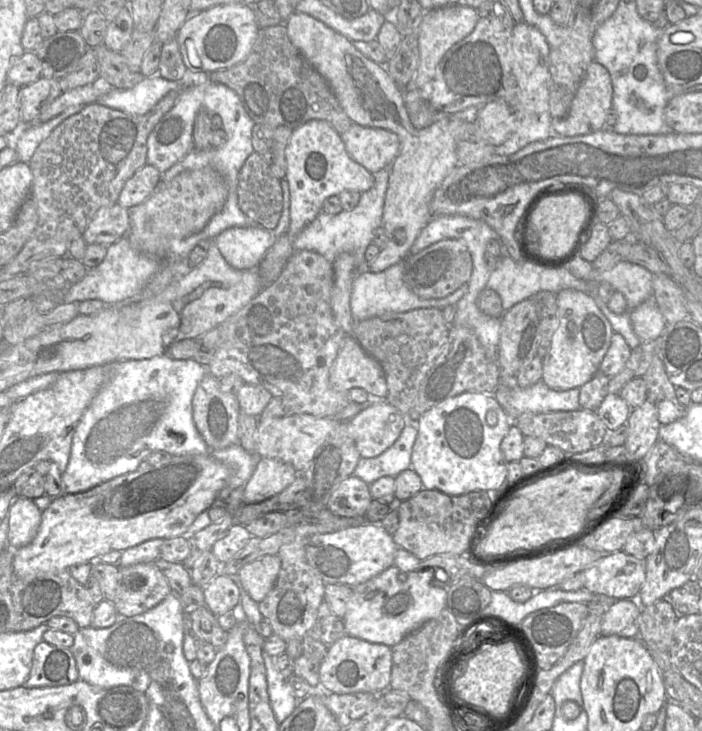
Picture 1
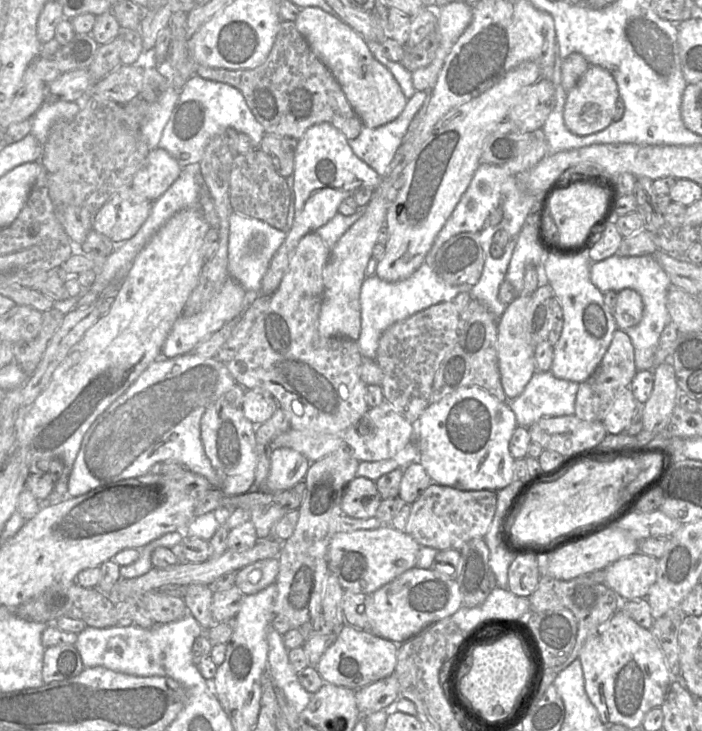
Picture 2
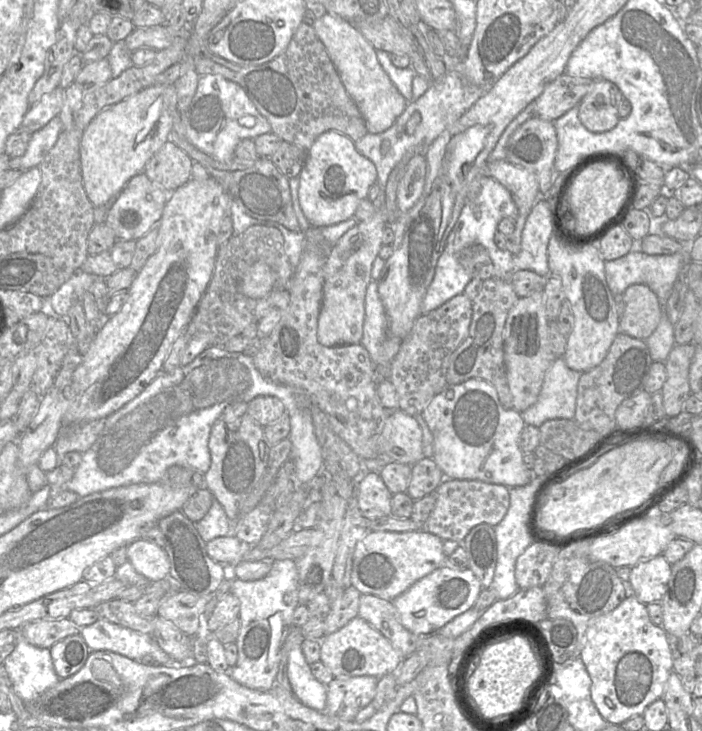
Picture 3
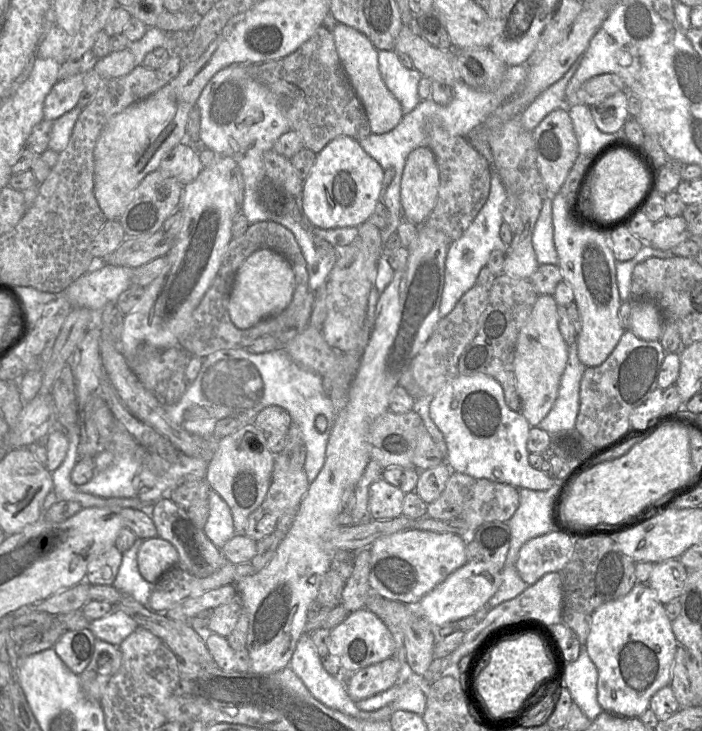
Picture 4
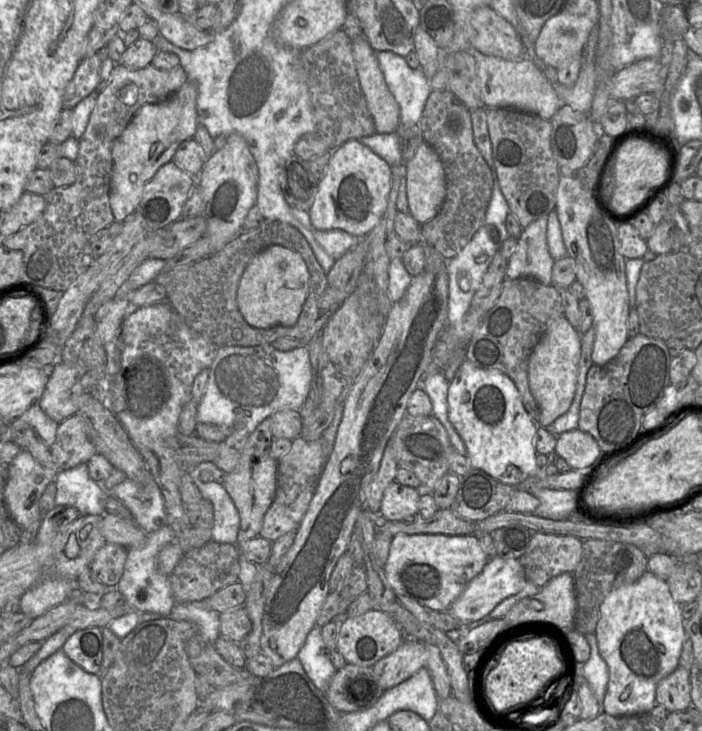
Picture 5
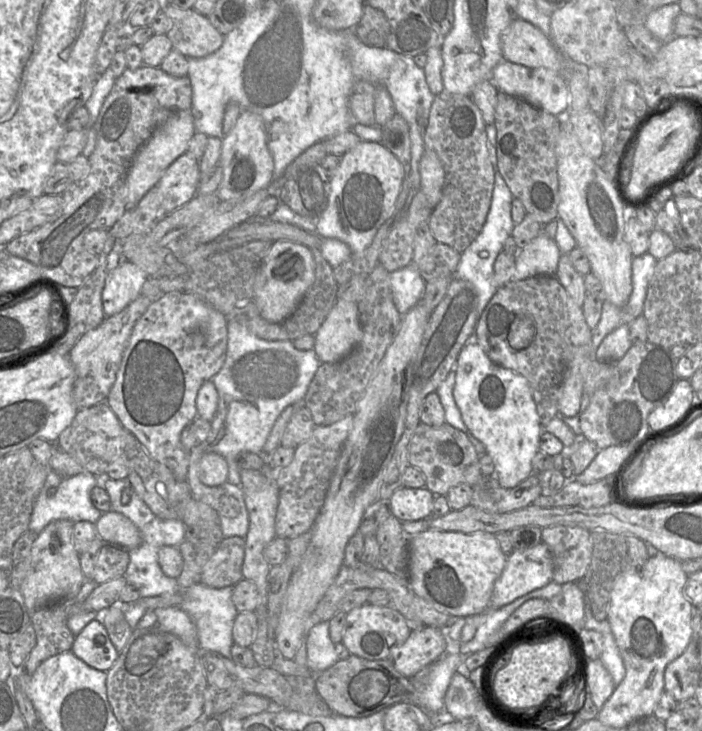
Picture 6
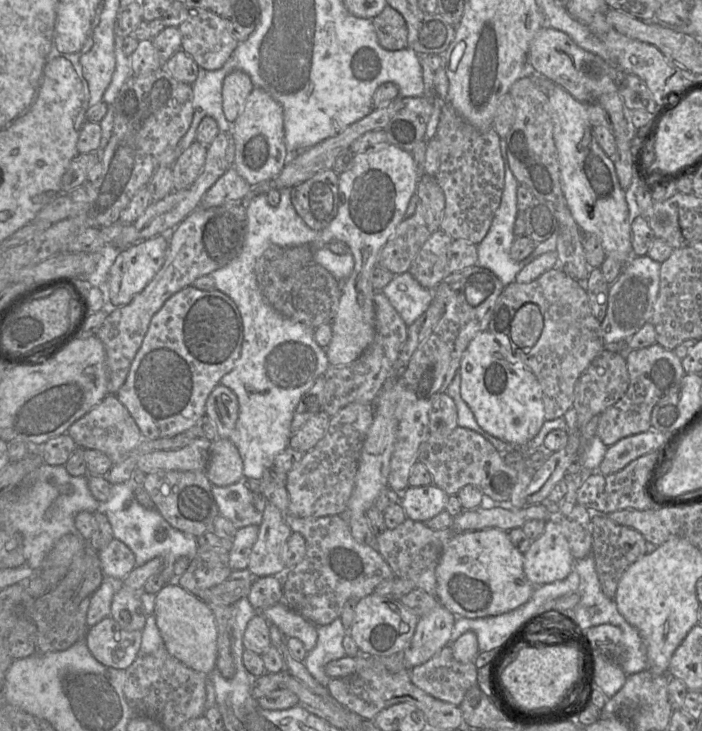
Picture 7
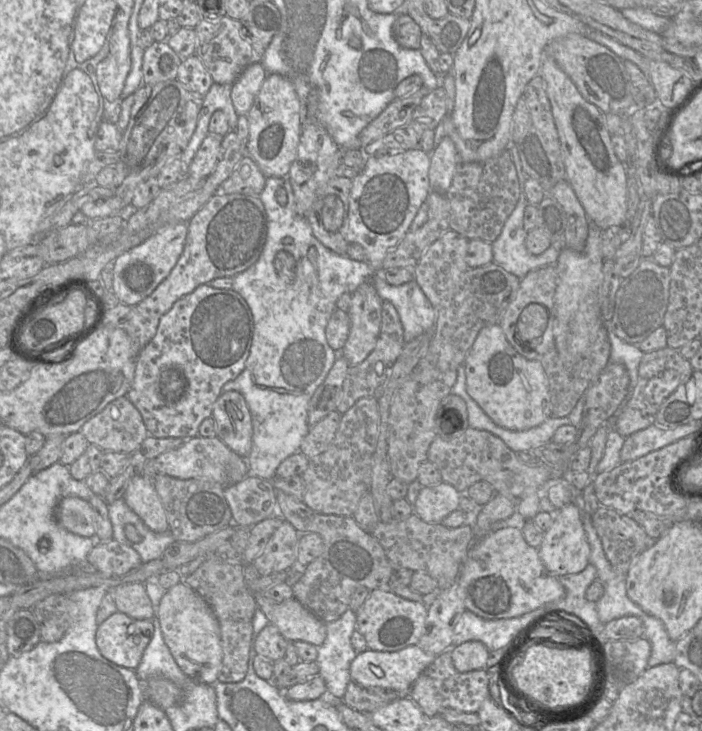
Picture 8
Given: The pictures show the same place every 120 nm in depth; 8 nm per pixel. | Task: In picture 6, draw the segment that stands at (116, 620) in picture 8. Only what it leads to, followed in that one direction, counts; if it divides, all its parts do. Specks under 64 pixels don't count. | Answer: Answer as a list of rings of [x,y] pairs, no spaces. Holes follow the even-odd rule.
[[[92,620],[74,639],[71,652],[90,667],[107,672],[119,656],[104,625]]]

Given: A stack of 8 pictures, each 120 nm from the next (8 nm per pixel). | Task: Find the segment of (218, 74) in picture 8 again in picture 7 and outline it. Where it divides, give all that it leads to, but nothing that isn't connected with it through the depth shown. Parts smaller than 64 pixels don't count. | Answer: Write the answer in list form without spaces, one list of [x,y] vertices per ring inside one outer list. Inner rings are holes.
[[[189,9],[187,18],[178,29],[181,33],[181,50],[205,70],[221,68],[238,45],[227,21],[210,10]]]

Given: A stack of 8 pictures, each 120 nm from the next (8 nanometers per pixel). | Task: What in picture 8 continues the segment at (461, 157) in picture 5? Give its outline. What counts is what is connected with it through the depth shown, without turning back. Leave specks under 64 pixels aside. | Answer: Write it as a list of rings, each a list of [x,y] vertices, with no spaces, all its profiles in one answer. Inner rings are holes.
[[[508,150],[480,162],[458,160],[445,196],[450,203],[449,227],[468,240],[494,242],[519,200],[521,190],[515,165]]]

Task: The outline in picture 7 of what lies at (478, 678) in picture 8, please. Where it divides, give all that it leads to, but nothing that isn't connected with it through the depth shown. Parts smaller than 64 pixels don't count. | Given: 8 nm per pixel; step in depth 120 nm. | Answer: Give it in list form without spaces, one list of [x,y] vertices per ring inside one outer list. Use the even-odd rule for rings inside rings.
[[[452,646],[443,647],[436,655],[423,664],[410,668],[411,681],[421,690],[436,699],[459,706],[469,689],[477,685],[478,668],[473,662],[458,661]]]

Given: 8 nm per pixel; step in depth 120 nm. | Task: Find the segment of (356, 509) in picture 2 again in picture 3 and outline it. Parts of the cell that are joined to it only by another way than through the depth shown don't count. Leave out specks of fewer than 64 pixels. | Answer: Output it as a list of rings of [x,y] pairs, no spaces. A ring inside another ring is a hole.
[[[364,472],[357,481],[359,509],[368,521],[390,516],[392,497],[380,472]]]

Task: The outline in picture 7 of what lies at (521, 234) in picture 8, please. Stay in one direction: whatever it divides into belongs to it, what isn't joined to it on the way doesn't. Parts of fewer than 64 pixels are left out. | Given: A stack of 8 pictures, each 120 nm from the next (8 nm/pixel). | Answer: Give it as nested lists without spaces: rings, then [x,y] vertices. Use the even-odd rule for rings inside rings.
[[[506,165],[505,183],[500,205],[495,212],[487,235],[479,244],[477,244],[478,259],[476,265],[492,271],[500,279],[504,286],[507,286],[515,281],[516,275],[520,272],[523,266],[532,262],[534,259],[544,253],[555,252],[557,245],[558,234],[555,233],[546,241],[539,243],[536,249],[522,262],[516,262],[510,257],[510,248],[515,241],[513,228],[518,214],[516,197],[518,186],[518,181],[514,177],[509,167]]]

